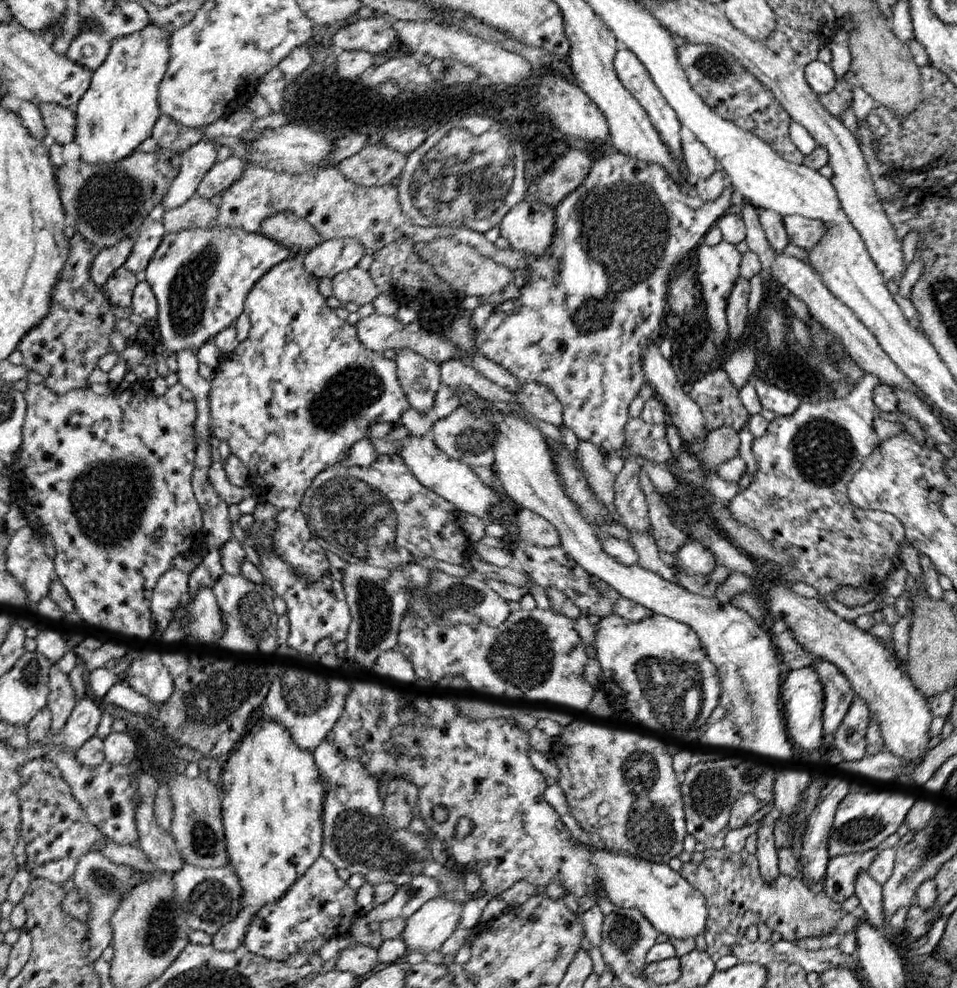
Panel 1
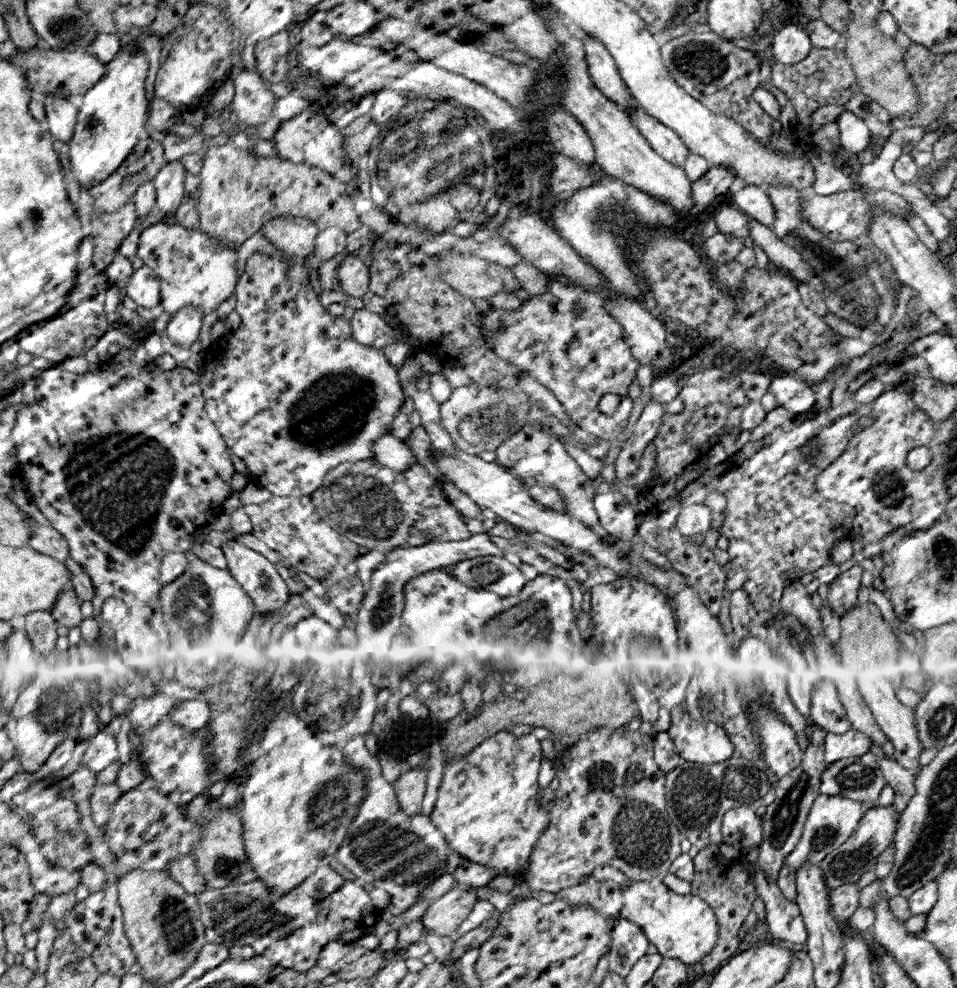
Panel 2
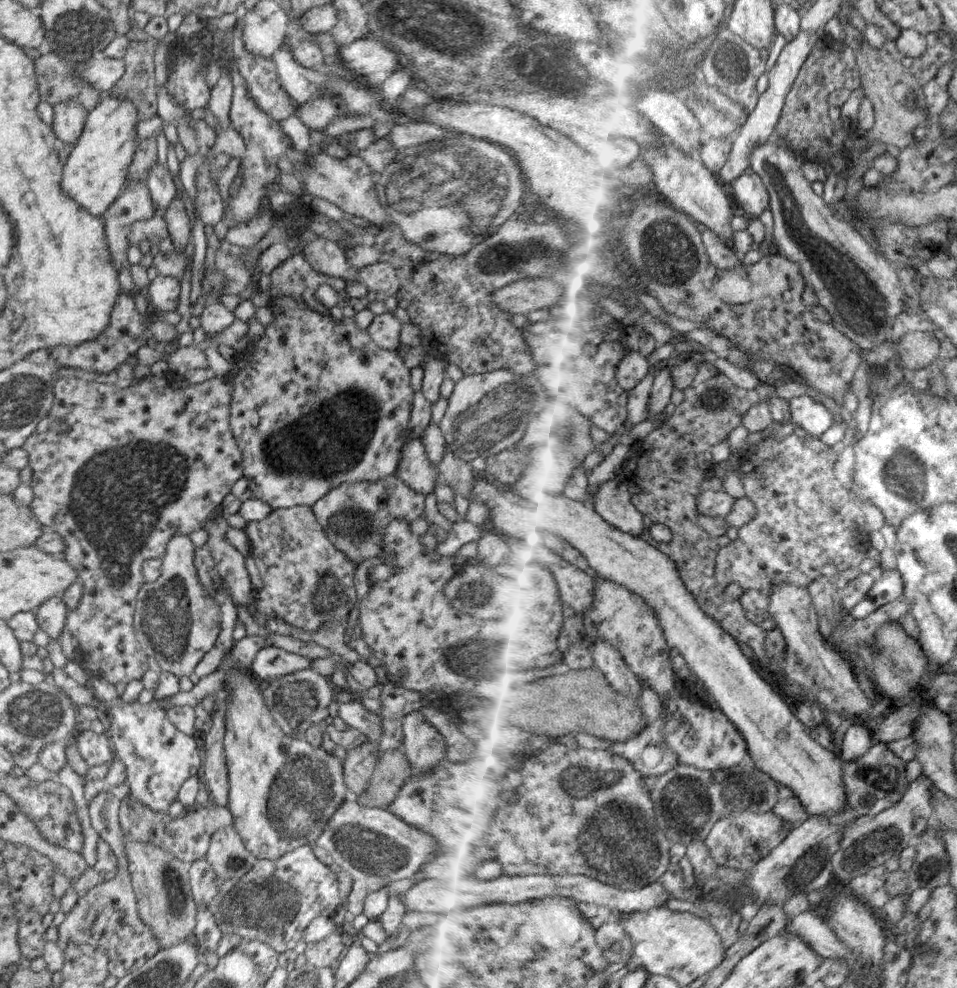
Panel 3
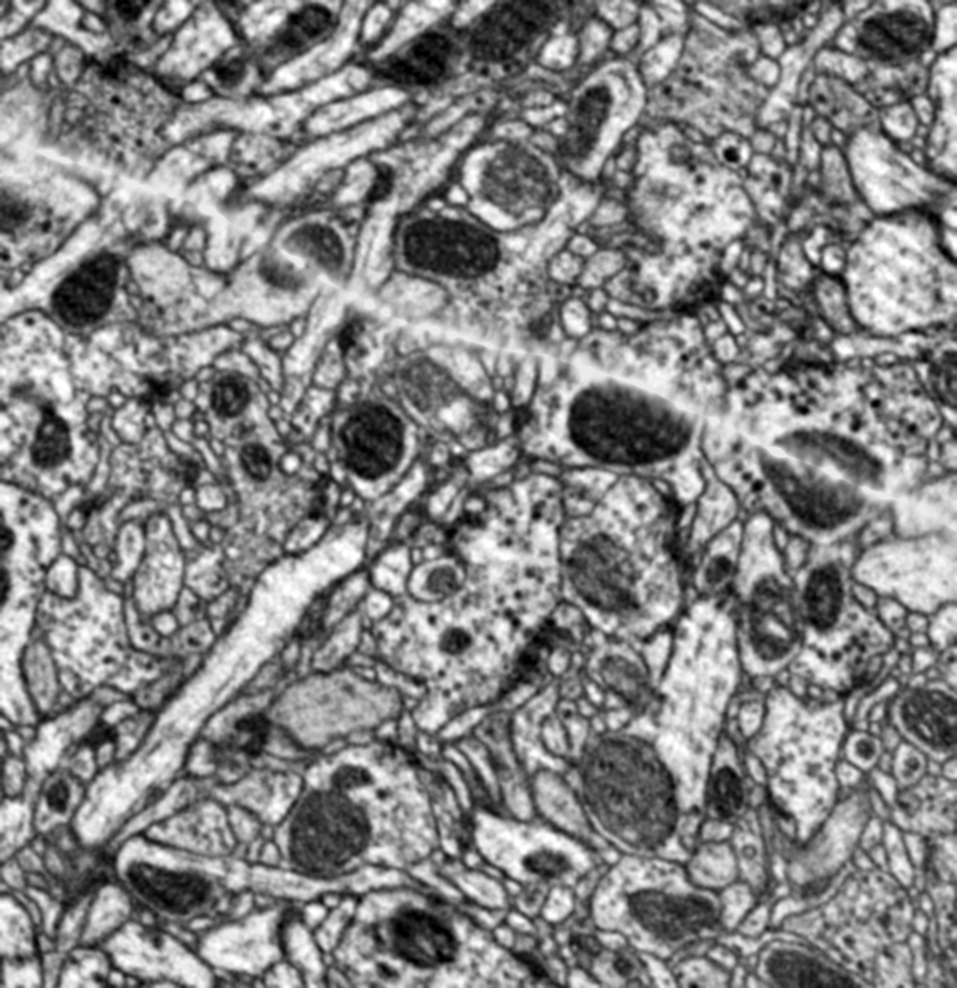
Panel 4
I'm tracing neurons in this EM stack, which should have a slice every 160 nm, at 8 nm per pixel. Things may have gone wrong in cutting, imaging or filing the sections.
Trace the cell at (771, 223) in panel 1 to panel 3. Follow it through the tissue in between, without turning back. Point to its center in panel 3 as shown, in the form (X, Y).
(750, 191)

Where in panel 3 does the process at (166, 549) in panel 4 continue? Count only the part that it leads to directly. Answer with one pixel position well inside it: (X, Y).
(830, 680)

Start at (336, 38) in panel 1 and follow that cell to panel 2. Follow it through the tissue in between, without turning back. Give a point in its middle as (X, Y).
(354, 17)

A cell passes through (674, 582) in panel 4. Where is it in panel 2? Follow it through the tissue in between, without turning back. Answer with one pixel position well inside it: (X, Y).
(292, 527)

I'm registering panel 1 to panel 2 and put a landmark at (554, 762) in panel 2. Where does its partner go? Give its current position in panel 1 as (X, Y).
(553, 752)

